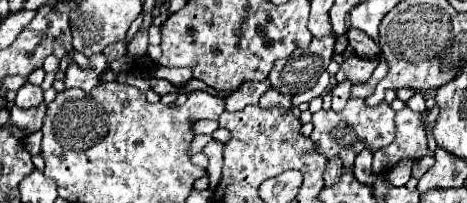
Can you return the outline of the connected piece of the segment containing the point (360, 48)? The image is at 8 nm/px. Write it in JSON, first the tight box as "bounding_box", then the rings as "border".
{"bounding_box":[346,27,380,59],"border":[[[350,27],[348,33],[346,33],[346,37],[348,37],[348,43],[354,47],[356,55],[370,57],[370,59],[380,57],[380,47],[378,47],[378,45],[376,45],[368,35],[366,35],[366,33],[362,33],[362,31]]]}

